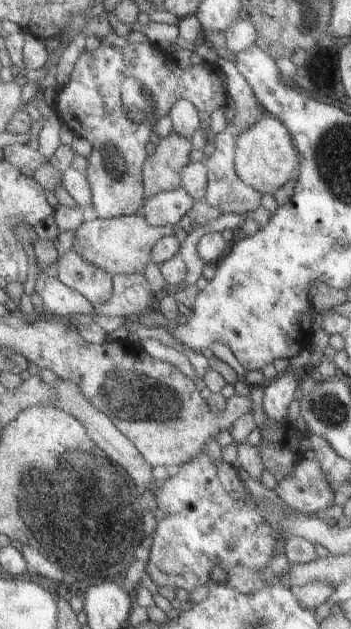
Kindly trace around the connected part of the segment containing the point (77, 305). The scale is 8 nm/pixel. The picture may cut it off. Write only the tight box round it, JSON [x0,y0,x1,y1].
[35,272,96,317]

